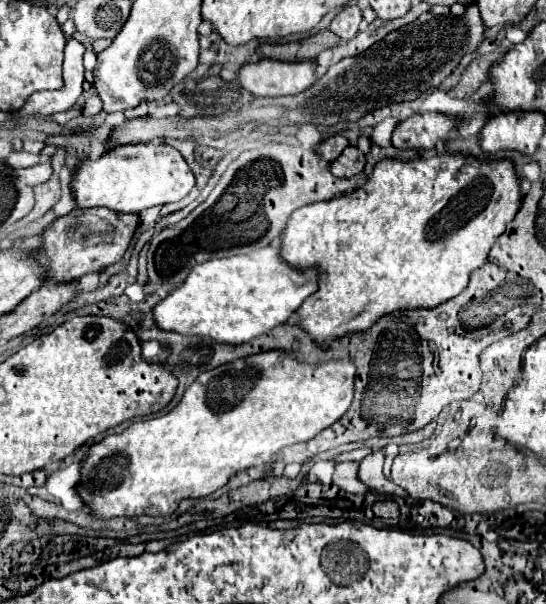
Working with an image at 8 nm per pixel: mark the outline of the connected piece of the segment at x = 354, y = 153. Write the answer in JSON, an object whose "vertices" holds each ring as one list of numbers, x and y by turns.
{"vertices":[[348,146,332,164,330,170,332,174,336,174,338,178,352,178,356,174,360,174,366,166,366,154,362,150,358,150,356,146]]}

